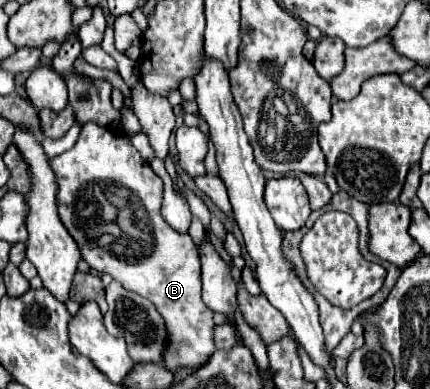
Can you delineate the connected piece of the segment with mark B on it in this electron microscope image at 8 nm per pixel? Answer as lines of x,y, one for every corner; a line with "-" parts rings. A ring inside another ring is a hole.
87,122
87,124
83,124
81,134
79,134
75,146
73,146
71,150
67,150
67,152
55,156
55,158
51,160
51,168
53,168
53,172
55,172
55,176
57,176
57,182
59,182
59,194
57,194
59,216
61,216
63,224
67,226
69,234
75,238
79,250
81,250
83,260
85,260
91,268
95,268
95,270
99,270
99,272
105,272
105,274
111,274
111,276
113,276
117,282
121,282
127,290
137,292
139,296
151,300
151,302
155,304
157,312
163,316
165,328
169,330
169,336
167,336
167,352
163,352
165,368
171,370
171,372
173,372
173,370
183,370
183,368
193,370
193,368
199,368
201,364
205,364
205,362
213,356
213,352
215,352
215,338
213,338
215,322
213,322
213,312
211,312
211,310
203,304
203,300
201,300
201,264
199,264
197,248
195,248
195,244
193,244
193,240
191,240
189,234
179,234
179,232
175,232
175,230
163,220
163,216
161,216
161,212
159,212
159,210
161,210
161,200
163,200
163,182
161,182
161,178
151,170
151,166
145,164
145,160
141,158
141,154
133,148
129,136
127,136
127,134
111,134
111,130
109,130
107,126
99,126
99,124
95,124
95,122

